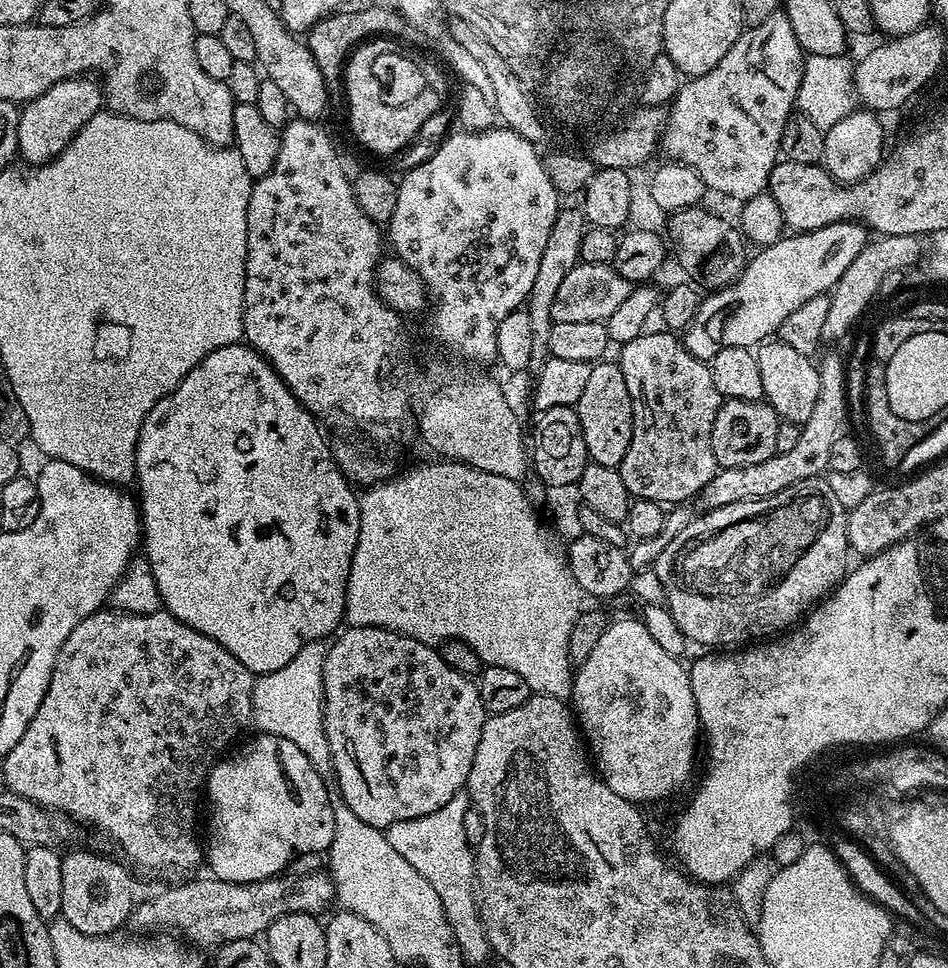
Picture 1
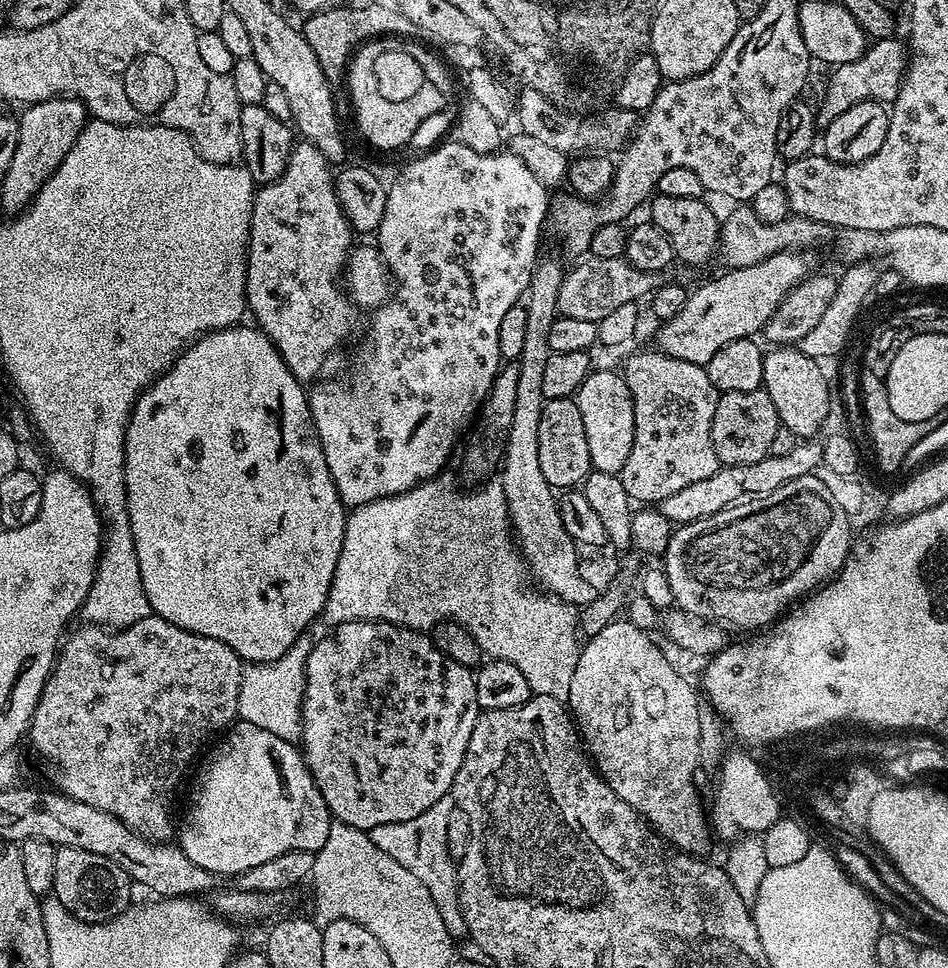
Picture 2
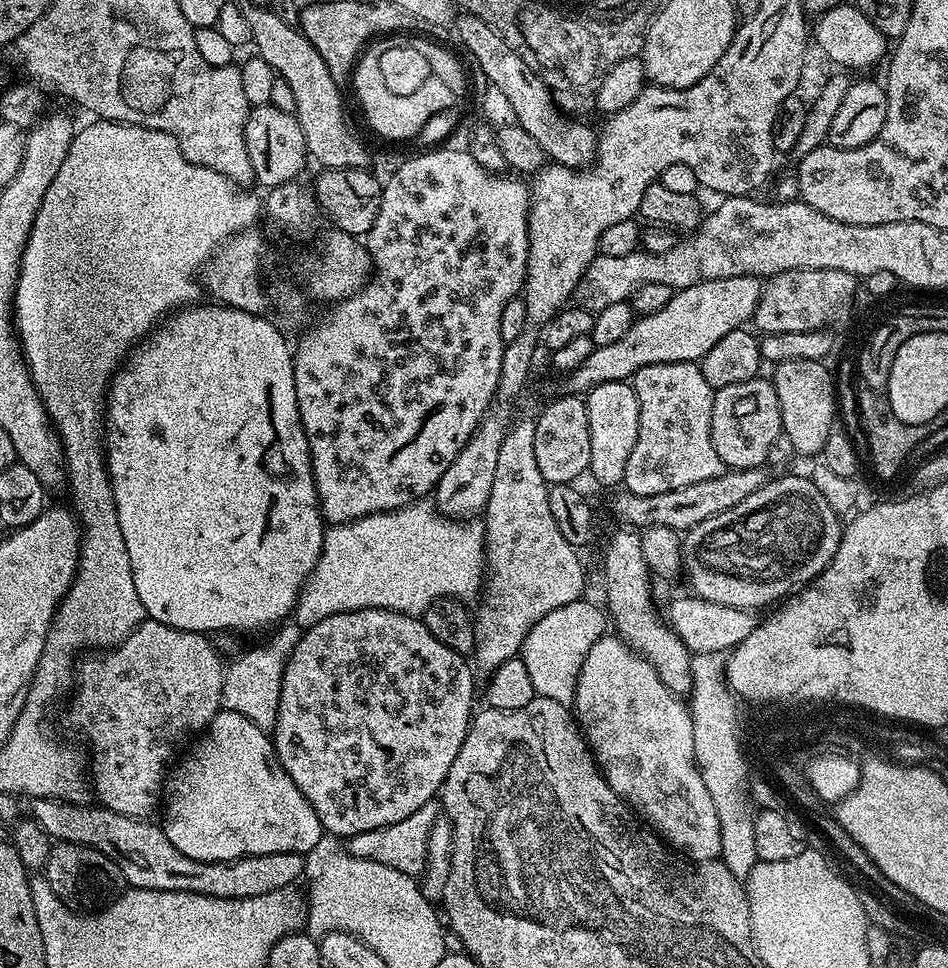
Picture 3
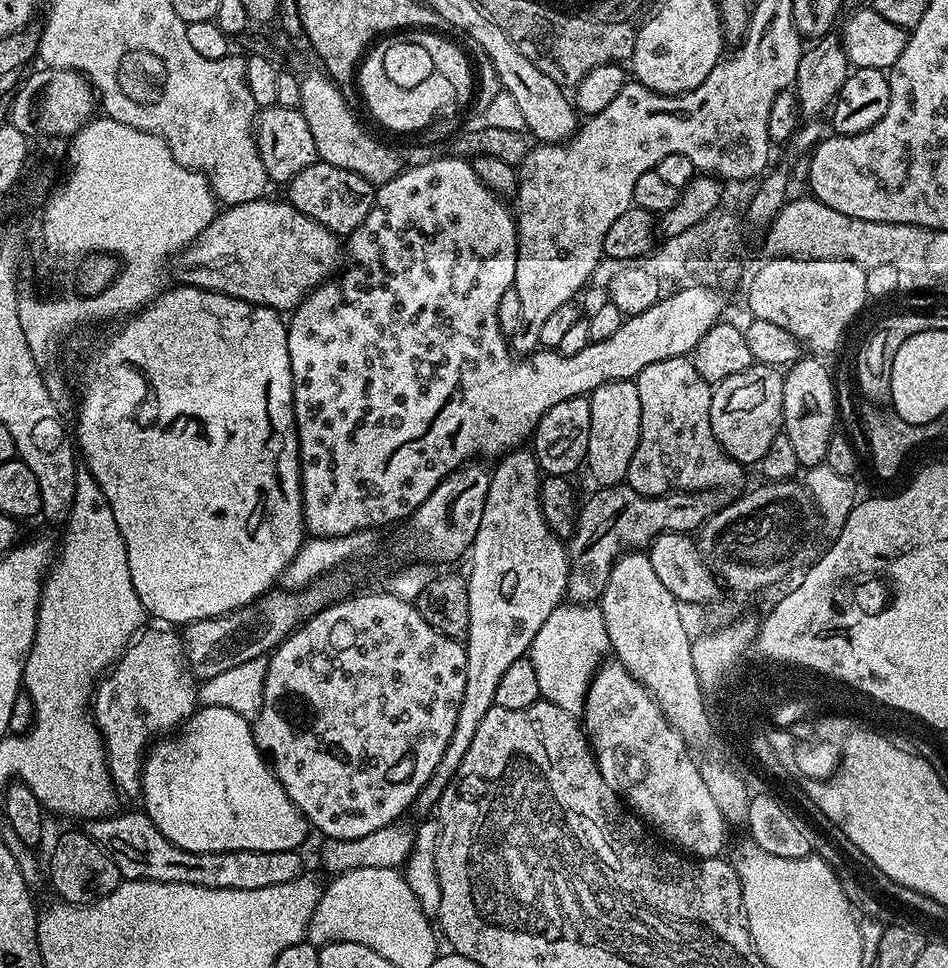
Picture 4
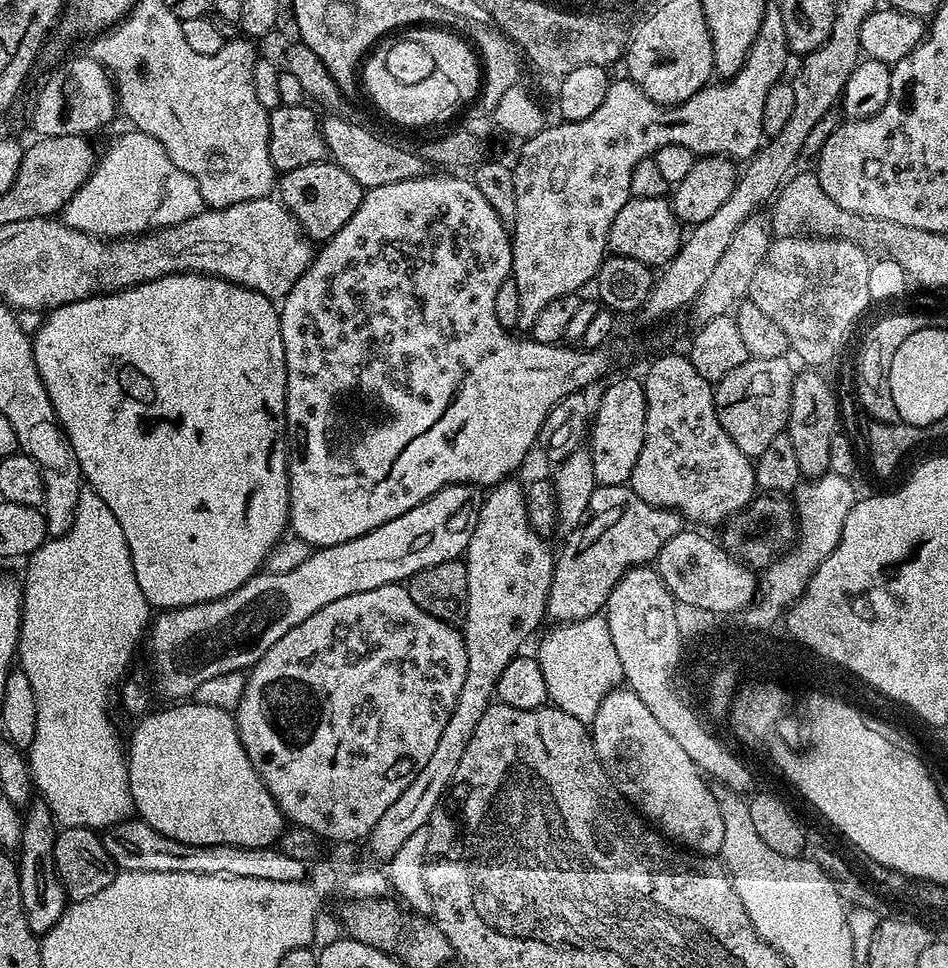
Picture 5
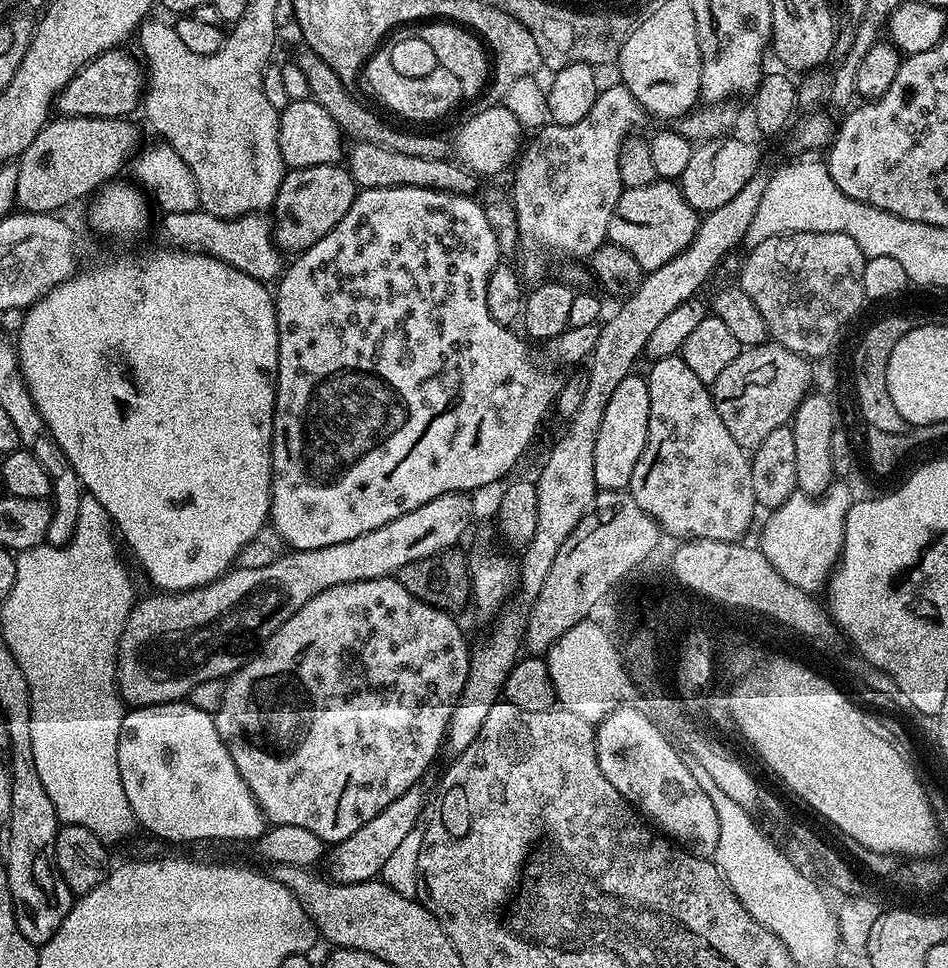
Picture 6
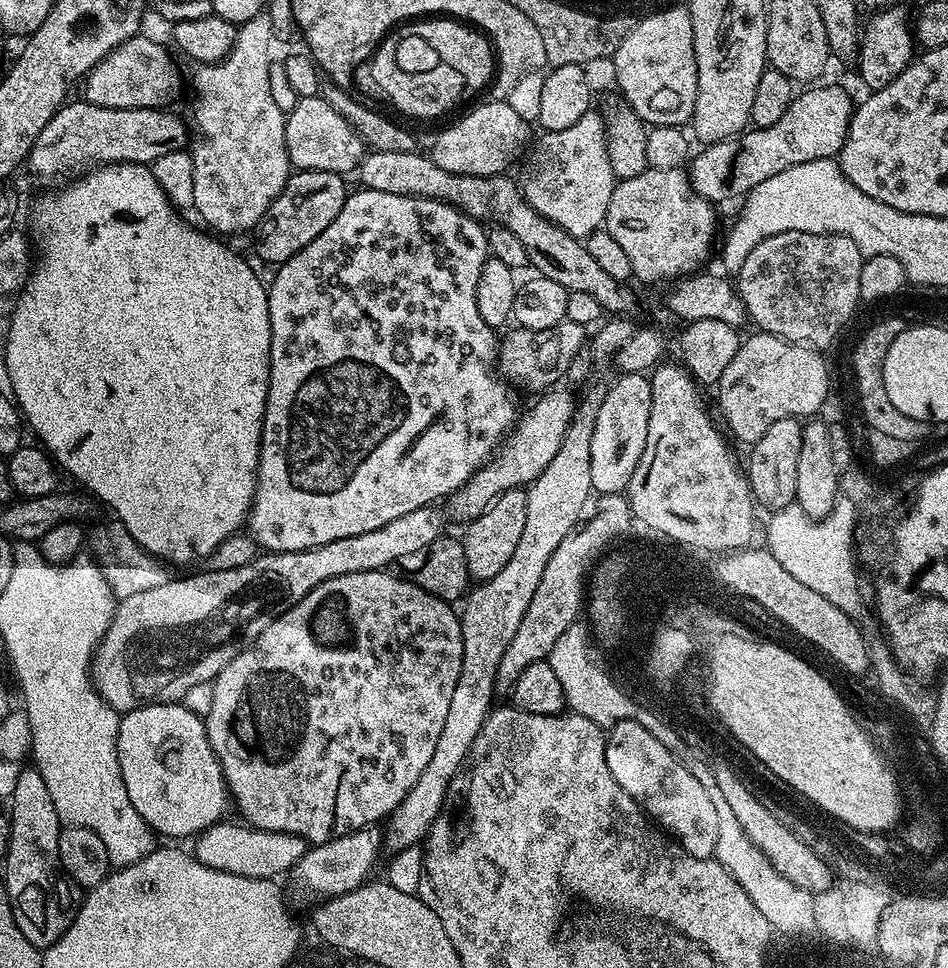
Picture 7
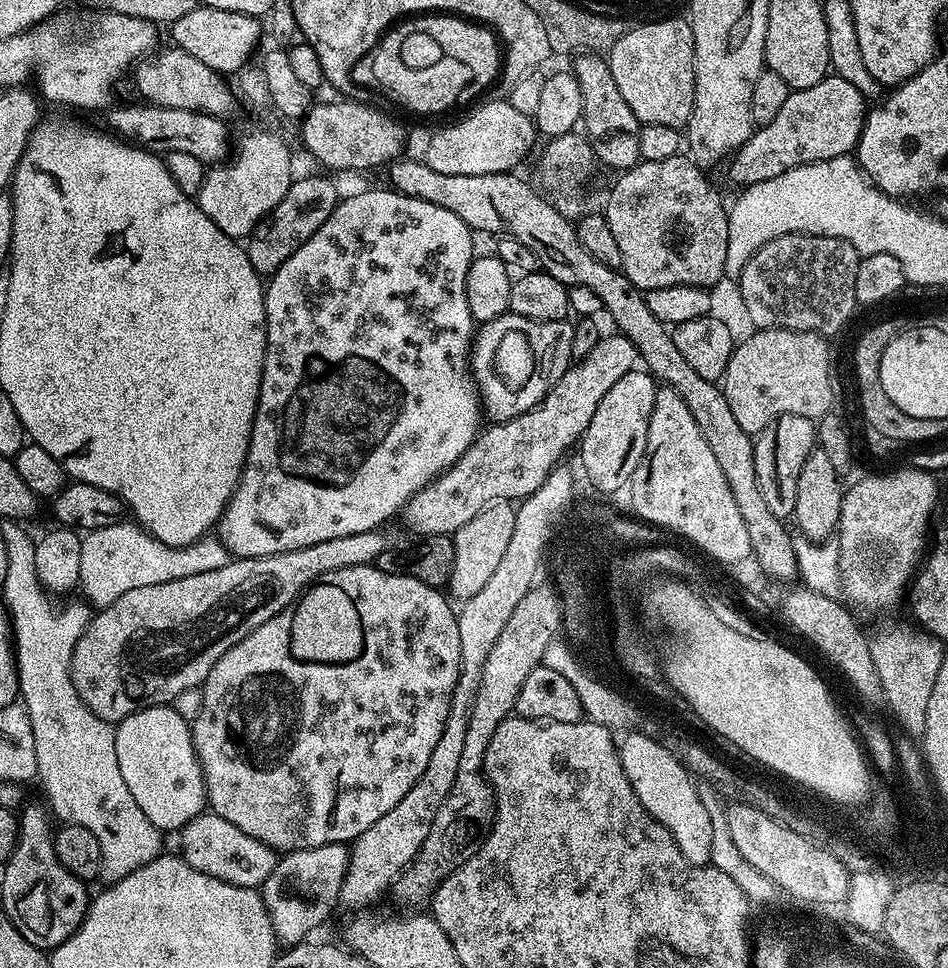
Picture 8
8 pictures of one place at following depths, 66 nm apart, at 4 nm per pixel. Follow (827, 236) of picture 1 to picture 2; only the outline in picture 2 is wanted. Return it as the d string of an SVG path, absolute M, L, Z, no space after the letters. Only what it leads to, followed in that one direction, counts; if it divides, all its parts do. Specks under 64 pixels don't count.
M796 250L779 252L754 266L728 268L697 292L689 291L682 310L659 325L655 347L667 356L682 358L682 362L706 366L710 358L726 346L726 342L746 340L763 333L764 323L774 310L778 310L786 294L790 294L790 290L809 275L808 260L804 256L807 255Z

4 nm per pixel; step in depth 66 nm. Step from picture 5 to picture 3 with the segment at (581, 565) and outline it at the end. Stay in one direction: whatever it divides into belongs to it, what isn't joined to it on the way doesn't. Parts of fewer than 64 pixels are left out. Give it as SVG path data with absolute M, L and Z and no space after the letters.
M763 467L731 469L716 479L706 479L705 482L696 482L678 490L663 491L662 494L642 496L622 490L614 500L614 510L622 519L620 521L634 528L643 530L654 525L664 525L679 532L687 532L706 518L736 506L760 489L768 481L768 474L764 471Z

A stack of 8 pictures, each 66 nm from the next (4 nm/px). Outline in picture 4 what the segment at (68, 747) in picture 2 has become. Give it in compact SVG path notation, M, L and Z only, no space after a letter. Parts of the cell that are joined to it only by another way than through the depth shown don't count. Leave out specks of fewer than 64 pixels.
M141 631L97 683L92 697L90 711L96 721L96 727L100 729L100 735L104 738L104 750L108 754L108 769L112 782L123 795L125 792L126 795L135 797L139 793L144 758L154 738L163 737L179 728L198 707L198 680L186 663L181 637L172 633L175 631L164 631L168 632Z

